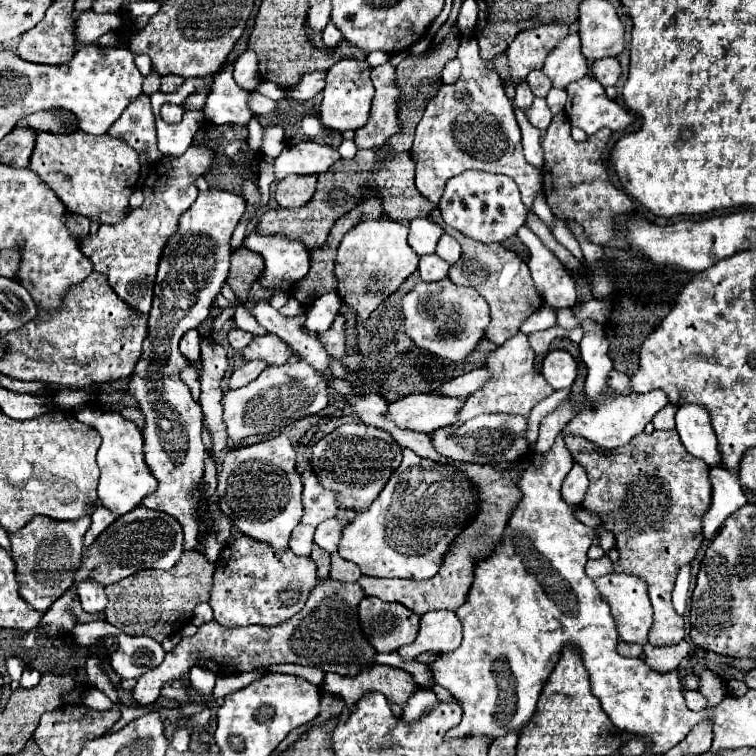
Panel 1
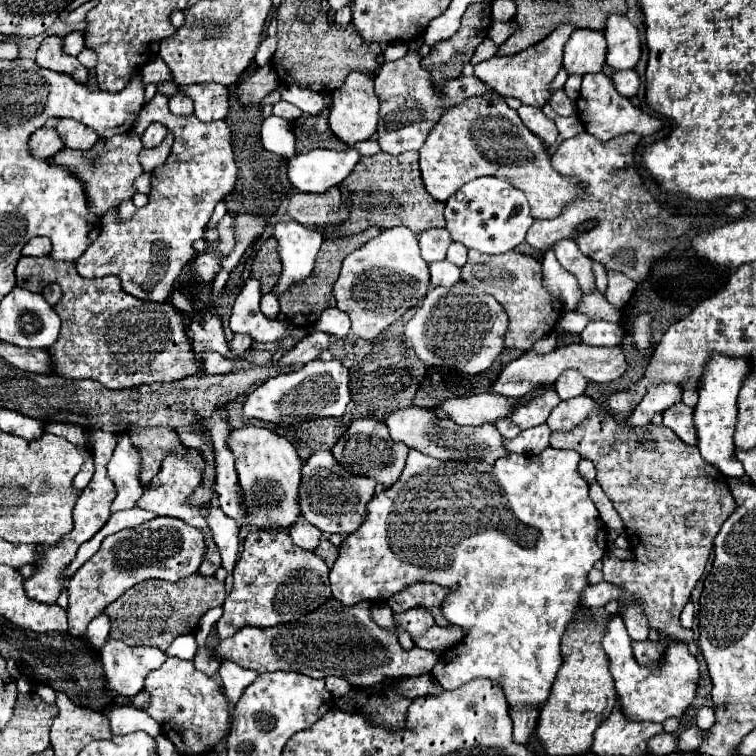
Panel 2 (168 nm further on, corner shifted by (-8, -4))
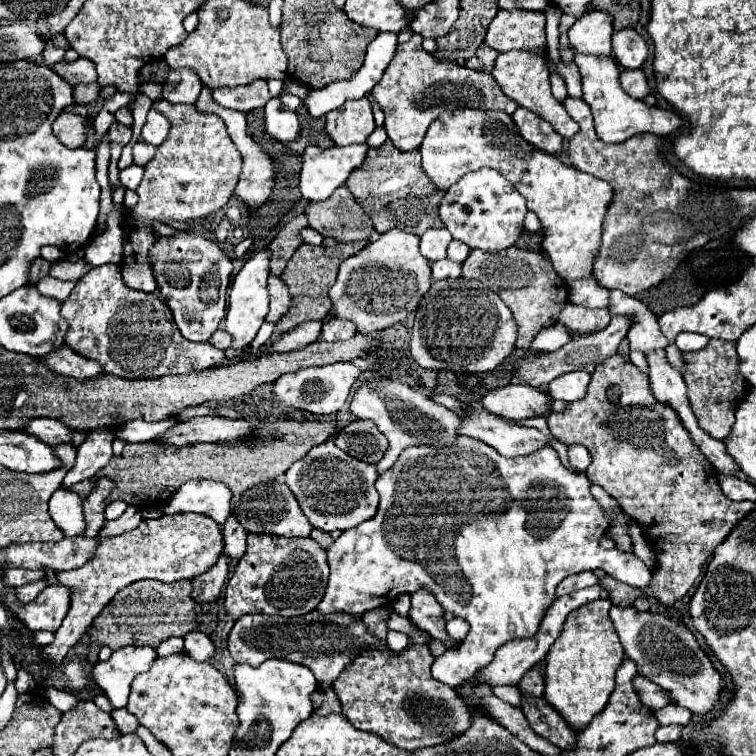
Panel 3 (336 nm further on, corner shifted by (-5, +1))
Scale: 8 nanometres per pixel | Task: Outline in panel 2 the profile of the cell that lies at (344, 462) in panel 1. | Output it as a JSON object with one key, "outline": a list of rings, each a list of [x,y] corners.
{"outline":[[[363,418],[363,424],[359,420],[353,420],[347,432],[333,446],[333,456],[337,456],[337,462],[341,462],[341,466],[353,470],[353,474],[365,474],[369,478],[375,478],[385,488],[389,488],[401,476],[407,452],[409,450],[405,450],[405,446],[397,446],[397,442],[389,438],[385,424],[373,418]]]}

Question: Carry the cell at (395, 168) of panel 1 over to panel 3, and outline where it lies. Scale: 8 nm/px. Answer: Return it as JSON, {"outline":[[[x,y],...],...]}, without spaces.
{"outline":[[[386,141],[378,149],[368,151],[366,161],[354,169],[354,173],[350,173],[346,185],[362,209],[370,213],[370,219],[378,233],[398,227],[406,233],[422,235],[430,227],[442,227],[438,205],[444,197],[444,191],[436,189],[422,171],[418,149],[398,151],[390,141]]]}

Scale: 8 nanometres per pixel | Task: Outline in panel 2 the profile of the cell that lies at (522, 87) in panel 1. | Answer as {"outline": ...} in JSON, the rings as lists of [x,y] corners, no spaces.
{"outline":[[[523,104],[523,106],[517,110],[517,114],[519,114],[519,118],[523,120],[523,124],[525,124],[535,136],[539,136],[547,146],[553,146],[553,144],[557,142],[559,132],[557,132],[555,124],[541,112],[541,108],[533,108],[533,106],[525,106],[525,104]]]}

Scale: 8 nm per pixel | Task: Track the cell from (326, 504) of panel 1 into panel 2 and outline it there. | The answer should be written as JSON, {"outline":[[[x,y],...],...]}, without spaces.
{"outline":[[[331,450],[315,452],[301,468],[299,484],[299,506],[301,514],[309,524],[319,528],[323,534],[353,534],[367,516],[367,502],[375,494],[375,480],[365,476],[355,476],[345,470],[331,454]]]}

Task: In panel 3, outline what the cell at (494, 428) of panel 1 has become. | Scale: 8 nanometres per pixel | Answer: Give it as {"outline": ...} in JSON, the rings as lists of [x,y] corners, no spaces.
{"outline":[[[386,379],[370,381],[370,383],[364,383],[362,387],[358,387],[354,393],[350,411],[354,413],[356,419],[374,421],[376,427],[386,435],[386,439],[390,443],[386,455],[376,465],[378,475],[382,475],[382,471],[388,471],[406,447],[412,447],[412,445],[418,445],[418,447],[420,445],[428,445],[428,447],[452,445],[458,437],[458,425],[462,423],[462,417],[458,417],[458,413],[446,409],[444,405],[434,403],[424,393],[410,389],[408,385],[404,385],[400,381],[386,381]]]}

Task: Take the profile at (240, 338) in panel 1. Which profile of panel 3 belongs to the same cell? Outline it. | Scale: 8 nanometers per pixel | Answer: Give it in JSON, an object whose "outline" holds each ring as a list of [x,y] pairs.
{"outline":[[[218,329],[218,331],[212,335],[212,341],[210,341],[210,343],[212,343],[214,347],[226,351],[228,347],[232,347],[232,341],[234,341],[234,337],[230,337],[230,333],[226,333],[224,329]]]}

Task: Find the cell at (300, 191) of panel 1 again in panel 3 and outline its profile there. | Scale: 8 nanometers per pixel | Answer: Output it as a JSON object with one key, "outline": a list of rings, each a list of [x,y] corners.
{"outline":[[[342,185],[326,201],[308,201],[304,207],[308,225],[324,237],[338,241],[356,241],[372,237],[372,221],[368,213],[354,201],[352,193]]]}

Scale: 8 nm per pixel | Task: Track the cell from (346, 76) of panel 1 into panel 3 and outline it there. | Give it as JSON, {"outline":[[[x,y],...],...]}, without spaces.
{"outline":[[[368,97],[346,101],[342,107],[326,113],[326,133],[340,147],[364,143],[374,127],[372,103]]]}

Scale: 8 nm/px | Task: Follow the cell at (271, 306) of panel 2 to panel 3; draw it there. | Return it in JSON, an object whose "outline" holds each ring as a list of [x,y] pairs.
{"outline":[[[278,277],[268,279],[268,293],[270,293],[270,311],[268,311],[266,321],[277,323],[278,319],[290,307],[290,293],[288,293],[286,285]]]}

